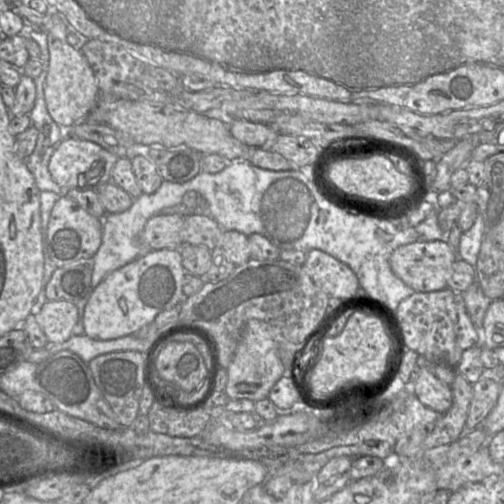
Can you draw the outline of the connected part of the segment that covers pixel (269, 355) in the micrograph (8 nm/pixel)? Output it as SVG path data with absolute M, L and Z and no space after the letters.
M258 319L249 320L227 371L228 381L224 392L229 399L249 399L256 402L267 398L271 388L284 375L284 366L272 338L272 327Z

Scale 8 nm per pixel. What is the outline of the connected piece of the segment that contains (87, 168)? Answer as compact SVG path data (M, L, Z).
M62 136L53 152L48 169L55 182L65 191L71 189L97 190L111 181L111 171L118 160L117 155L97 143L73 136Z

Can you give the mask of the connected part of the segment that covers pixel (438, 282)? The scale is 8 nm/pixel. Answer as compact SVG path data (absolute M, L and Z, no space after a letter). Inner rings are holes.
M445 240L416 241L397 247L389 258L393 273L415 292L431 292L447 287L457 253Z

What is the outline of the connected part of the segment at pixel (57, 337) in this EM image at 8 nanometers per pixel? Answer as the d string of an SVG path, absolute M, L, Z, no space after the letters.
M66 300L46 301L36 320L50 343L63 343L73 334L78 321L78 308Z

